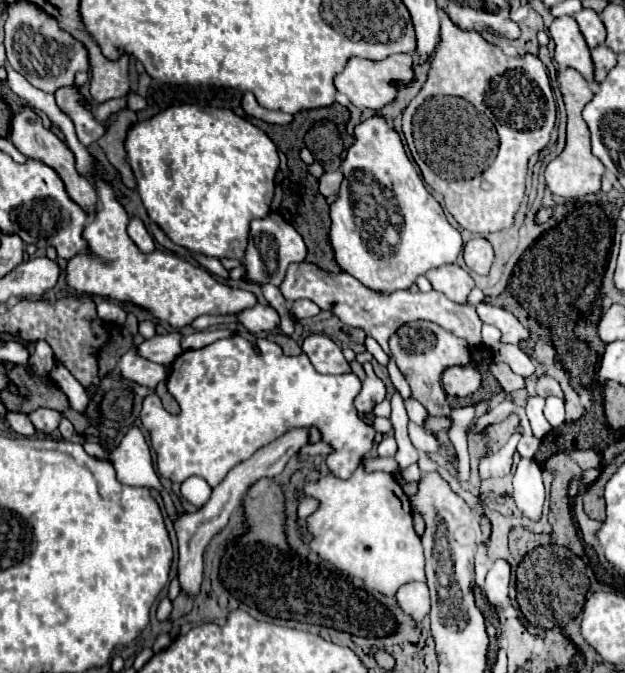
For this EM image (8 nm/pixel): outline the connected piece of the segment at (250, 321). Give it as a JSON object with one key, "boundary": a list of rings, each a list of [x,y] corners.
{"boundary":[[[256,304],[256,306],[240,312],[238,322],[242,322],[242,326],[248,328],[250,332],[270,332],[280,324],[280,318],[272,306]]]}

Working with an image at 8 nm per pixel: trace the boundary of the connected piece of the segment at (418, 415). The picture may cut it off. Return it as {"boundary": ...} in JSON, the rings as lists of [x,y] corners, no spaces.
{"boundary":[[[404,400],[404,408],[406,408],[406,412],[408,412],[408,418],[410,418],[412,422],[416,422],[418,426],[422,424],[422,420],[428,418],[426,408],[424,408],[420,402],[416,402],[416,400]]]}

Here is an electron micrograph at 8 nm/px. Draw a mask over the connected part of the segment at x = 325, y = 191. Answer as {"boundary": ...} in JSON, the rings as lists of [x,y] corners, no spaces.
{"boundary":[[[324,172],[320,176],[320,194],[322,196],[330,196],[330,194],[336,194],[338,192],[338,186],[342,182],[342,172]]]}

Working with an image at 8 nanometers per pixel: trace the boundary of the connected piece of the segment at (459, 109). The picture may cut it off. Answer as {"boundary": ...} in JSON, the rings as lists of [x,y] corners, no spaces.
{"boundary":[[[440,10],[440,42],[436,46],[436,54],[430,62],[428,78],[426,78],[422,90],[416,94],[416,98],[406,106],[406,110],[402,114],[402,130],[404,130],[404,136],[406,136],[406,142],[408,142],[408,148],[412,152],[414,162],[424,172],[422,178],[426,180],[426,184],[430,188],[434,188],[436,192],[440,192],[444,196],[446,210],[456,218],[456,222],[462,228],[466,228],[470,232],[500,232],[500,230],[506,230],[514,224],[514,216],[516,216],[516,212],[522,204],[522,198],[524,198],[524,176],[526,176],[528,158],[538,154],[548,144],[554,122],[556,122],[556,102],[552,96],[546,68],[538,60],[538,56],[526,54],[526,56],[510,58],[510,56],[502,54],[494,44],[490,44],[484,36],[480,36],[480,32],[464,32],[462,28],[456,28],[456,24],[452,24],[452,20],[448,20],[448,14],[444,10]]]}

